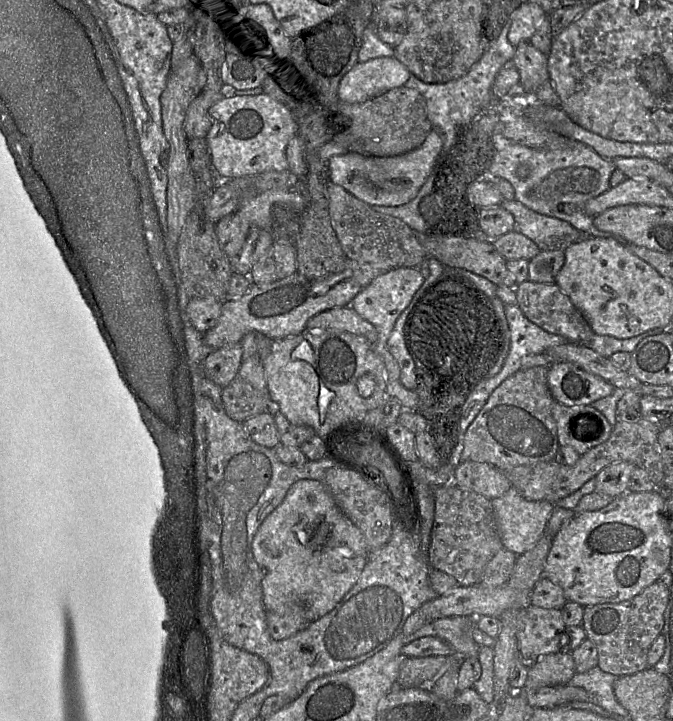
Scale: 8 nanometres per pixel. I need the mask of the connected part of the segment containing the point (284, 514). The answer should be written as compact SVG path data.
M308 479L295 482L282 503L265 518L254 536L252 550L263 572L265 610L282 610L289 601L307 602L314 612L314 622L331 612L353 588L369 556L361 530L339 509L322 481Z

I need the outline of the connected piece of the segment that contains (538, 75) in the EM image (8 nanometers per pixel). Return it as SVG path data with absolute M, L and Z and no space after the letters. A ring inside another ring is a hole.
M530 41L516 46L511 61L519 71L519 84L527 94L533 95L544 82L550 79L548 56L535 48Z

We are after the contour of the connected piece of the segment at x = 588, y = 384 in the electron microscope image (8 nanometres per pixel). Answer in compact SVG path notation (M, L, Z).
M570 362L552 363L547 383L555 401L565 406L586 406L611 395L615 387Z

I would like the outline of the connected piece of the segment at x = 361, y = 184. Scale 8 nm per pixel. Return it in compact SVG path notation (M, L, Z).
M433 127L420 147L405 154L376 157L346 153L330 158L327 162L328 180L370 206L400 206L417 195L431 174L442 147L442 133Z

